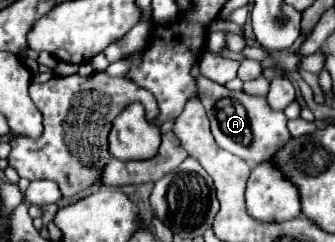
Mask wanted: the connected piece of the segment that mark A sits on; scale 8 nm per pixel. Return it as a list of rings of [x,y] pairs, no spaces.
[[[198,77],[196,81],[200,89],[200,101],[212,123],[214,139],[218,141],[218,145],[222,145],[222,149],[242,157],[250,165],[256,165],[272,159],[282,149],[282,145],[290,141],[290,133],[286,129],[286,115],[282,111],[270,109],[264,97],[252,97],[244,91],[230,91],[224,85],[218,85],[206,77]]]

